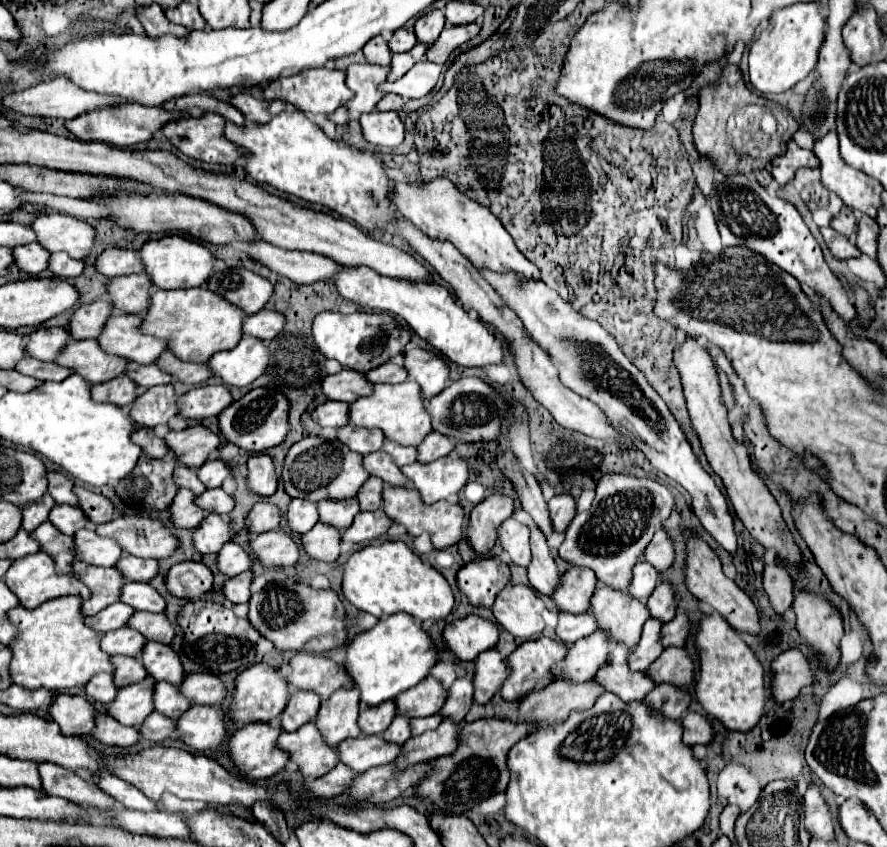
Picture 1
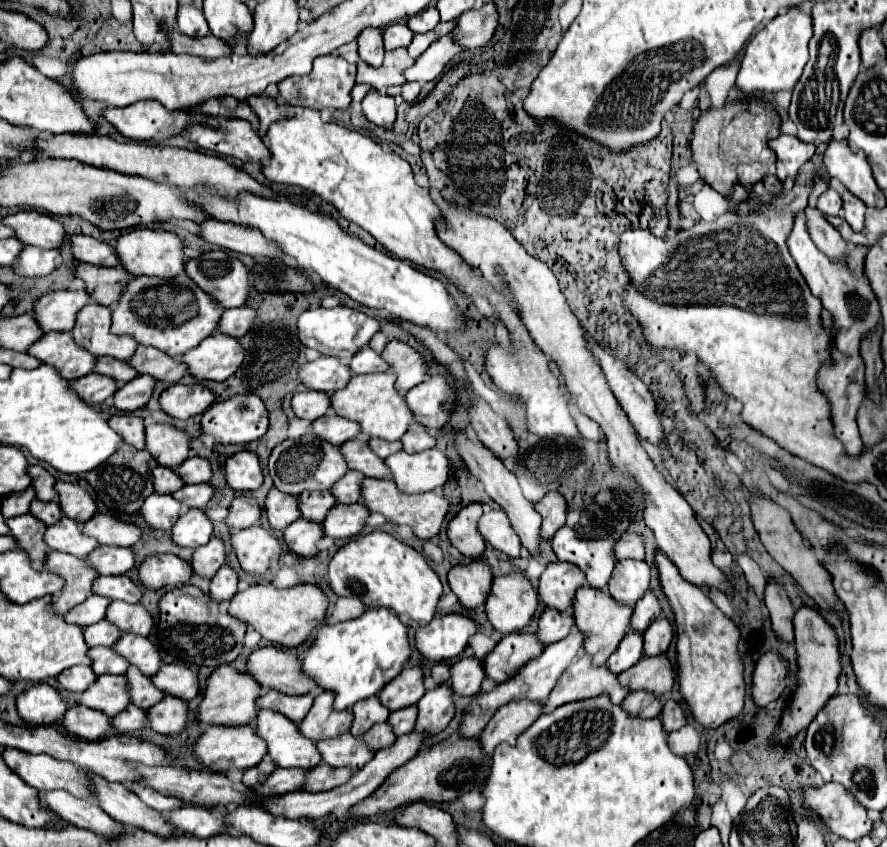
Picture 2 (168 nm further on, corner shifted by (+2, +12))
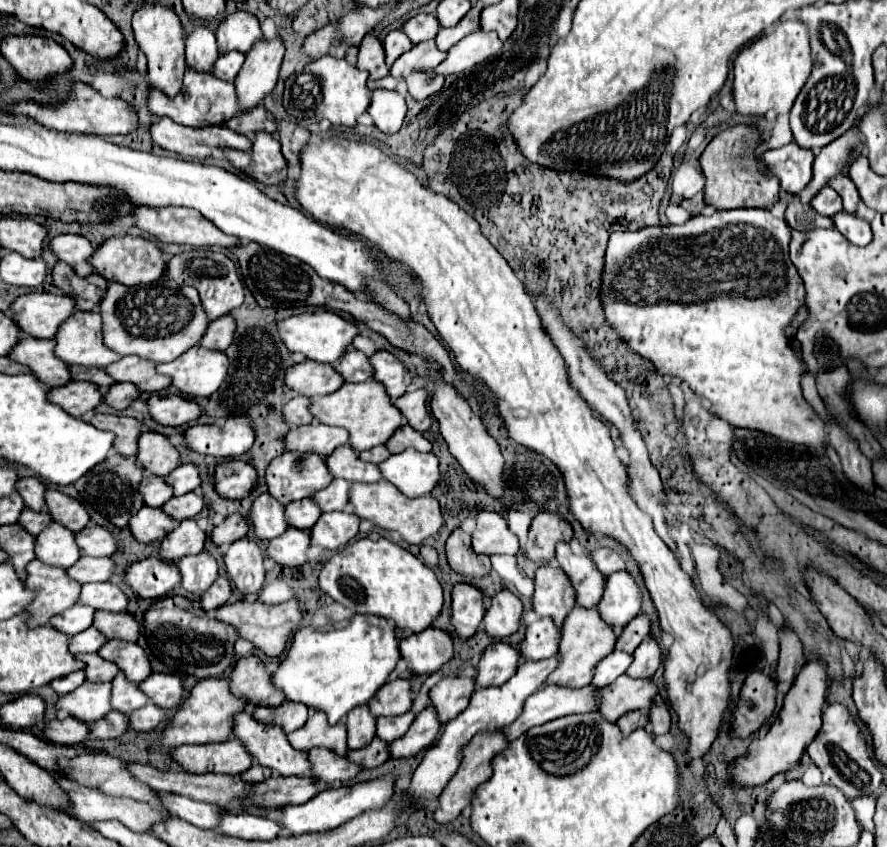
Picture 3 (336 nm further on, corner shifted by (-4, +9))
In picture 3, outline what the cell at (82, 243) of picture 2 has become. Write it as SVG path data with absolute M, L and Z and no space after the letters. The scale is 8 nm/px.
M57 235L49 241L51 253L65 261L79 277L87 277L93 273L93 267L87 263L89 255L93 255L93 245L83 235Z

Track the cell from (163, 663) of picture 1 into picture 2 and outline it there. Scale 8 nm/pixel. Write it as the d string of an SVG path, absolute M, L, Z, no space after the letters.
M123 634L119 638L119 644L113 646L113 650L121 652L121 656L125 656L131 664L137 664L141 668L141 672L145 672L147 676L155 676L161 668L159 650L145 636Z

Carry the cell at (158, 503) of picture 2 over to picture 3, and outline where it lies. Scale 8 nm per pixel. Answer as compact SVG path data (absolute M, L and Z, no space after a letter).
M141 507L141 511L129 521L131 535L139 543L161 541L175 527L177 523L169 515L163 515L163 509L151 509L151 507Z

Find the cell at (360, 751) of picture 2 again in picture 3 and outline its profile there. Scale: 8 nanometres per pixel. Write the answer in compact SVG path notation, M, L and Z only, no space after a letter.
M309 749L307 751L307 759L311 763L311 777L319 779L319 783L325 785L333 785L333 783L347 783L351 779L355 779L355 775L361 771L357 765L349 763L347 757L339 757L327 749Z

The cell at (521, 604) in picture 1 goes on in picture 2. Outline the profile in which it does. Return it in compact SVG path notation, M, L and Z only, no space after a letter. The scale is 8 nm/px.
M521 572L497 576L485 602L489 622L503 634L519 632L521 628L525 628L533 620L537 608L539 594L531 586L529 578Z

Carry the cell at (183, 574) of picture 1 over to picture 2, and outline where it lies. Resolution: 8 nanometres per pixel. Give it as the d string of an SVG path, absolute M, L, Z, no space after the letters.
M173 554L149 556L139 566L139 578L151 590L163 586L181 588L191 580L191 576L193 576L193 568L189 566L189 562Z

